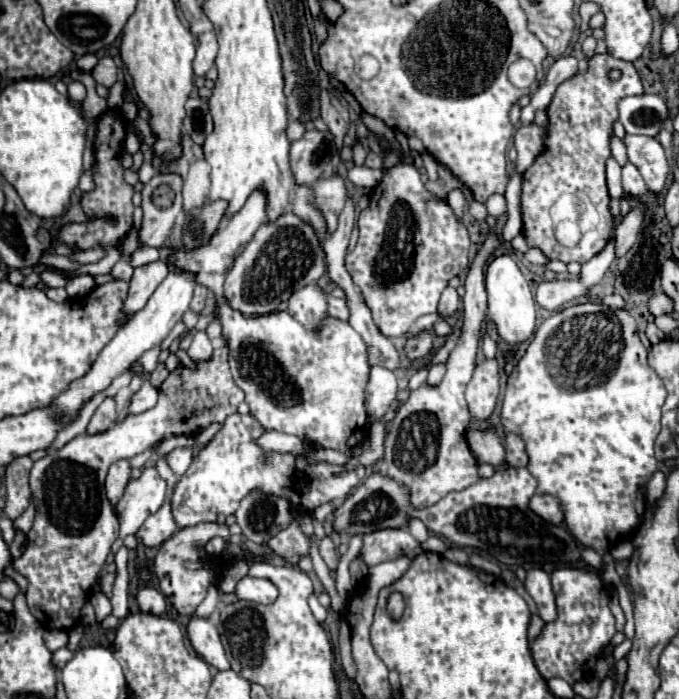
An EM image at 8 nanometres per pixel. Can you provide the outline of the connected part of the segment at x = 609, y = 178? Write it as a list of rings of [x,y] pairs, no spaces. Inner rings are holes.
[[[610,158],[606,162],[606,184],[608,184],[608,194],[612,198],[622,198],[624,190],[622,190],[622,178],[620,178],[620,166],[614,158]]]

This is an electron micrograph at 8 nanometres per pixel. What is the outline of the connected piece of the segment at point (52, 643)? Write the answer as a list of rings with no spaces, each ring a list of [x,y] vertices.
[[[46,630],[44,632],[44,642],[46,642],[46,648],[56,652],[58,648],[64,648],[66,642],[68,642],[68,632],[66,630]]]

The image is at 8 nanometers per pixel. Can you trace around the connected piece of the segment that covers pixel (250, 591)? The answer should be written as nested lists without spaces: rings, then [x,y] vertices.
[[[244,576],[236,584],[234,594],[236,594],[238,600],[248,600],[248,602],[258,602],[258,604],[272,604],[278,596],[278,590],[270,580]]]

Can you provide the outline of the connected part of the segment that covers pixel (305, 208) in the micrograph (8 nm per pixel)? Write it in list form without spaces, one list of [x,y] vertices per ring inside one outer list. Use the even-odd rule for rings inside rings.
[[[294,186],[294,214],[300,216],[302,220],[310,222],[316,230],[316,234],[320,238],[326,236],[326,222],[320,214],[318,208],[312,206],[312,200],[314,200],[314,194],[312,194],[312,188],[310,186]]]

